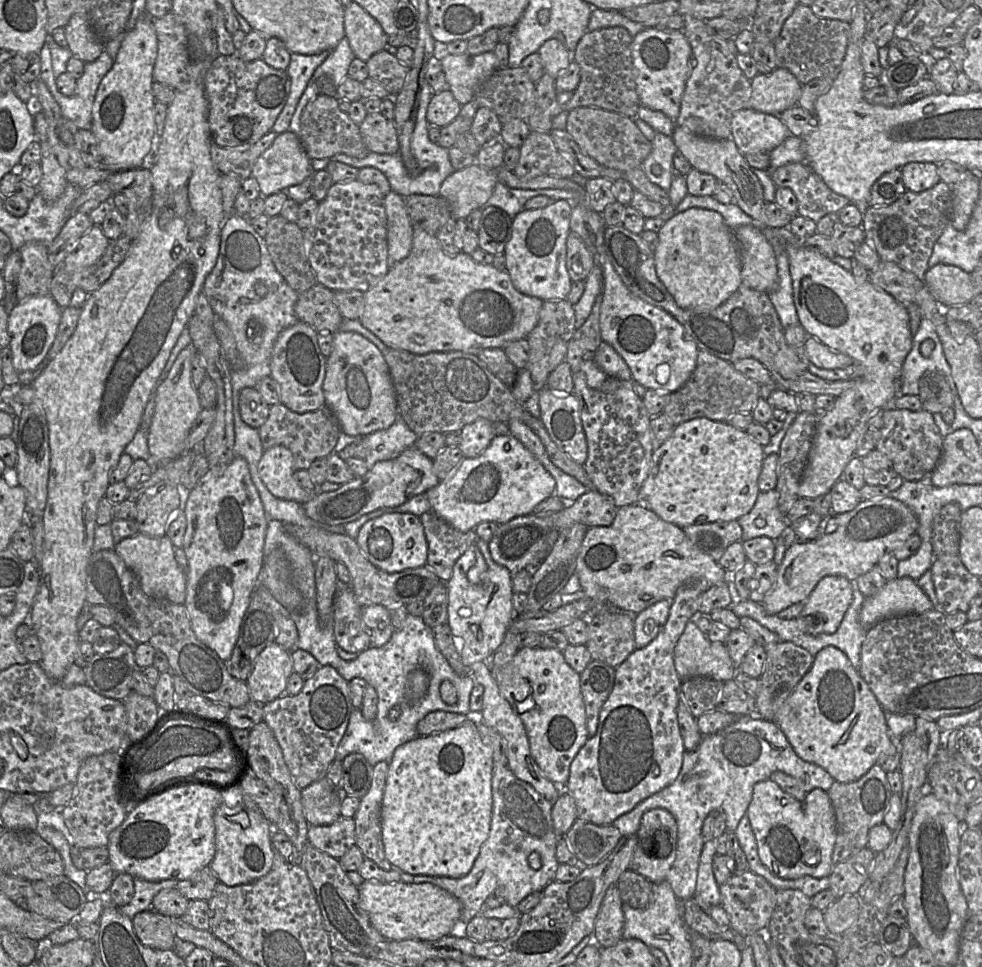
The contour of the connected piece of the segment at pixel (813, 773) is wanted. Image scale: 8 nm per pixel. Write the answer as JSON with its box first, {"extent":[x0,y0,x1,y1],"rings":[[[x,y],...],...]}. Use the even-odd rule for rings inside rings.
{"extent":[612,716,835,901],"rings":[[[741,716],[719,732],[703,736],[696,750],[685,751],[676,780],[617,818],[612,825],[623,837],[634,836],[644,813],[655,808],[669,811],[677,822],[678,845],[676,859],[665,881],[670,884],[680,901],[693,899],[705,843],[702,836],[704,820],[713,811],[723,812],[726,815],[726,831],[735,832],[752,800],[754,785],[768,780],[775,771],[781,771],[800,781],[806,793],[815,788],[828,791],[835,781],[821,766],[801,759],[773,721],[758,716]]]}

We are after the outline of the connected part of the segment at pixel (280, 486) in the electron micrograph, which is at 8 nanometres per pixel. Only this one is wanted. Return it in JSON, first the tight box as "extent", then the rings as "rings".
{"extent":[258,446,317,504],"rings":[[[273,446],[265,450],[258,471],[267,489],[279,499],[303,504],[317,494],[317,490],[305,490],[298,484],[295,479],[295,458],[285,446]]]}

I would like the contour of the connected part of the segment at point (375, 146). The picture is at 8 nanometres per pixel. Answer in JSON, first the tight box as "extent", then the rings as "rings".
{"extent":[359,113,399,154],"rings":[[[368,113],[359,125],[367,149],[378,154],[397,154],[399,143],[394,119],[389,120],[379,113]]]}

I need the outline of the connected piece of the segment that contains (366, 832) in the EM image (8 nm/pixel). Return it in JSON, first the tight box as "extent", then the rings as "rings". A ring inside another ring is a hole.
{"extent":[354,761,393,871],"rings":[[[385,761],[378,762],[373,767],[371,787],[361,798],[360,807],[354,817],[355,845],[365,858],[372,860],[385,871],[393,867],[384,853],[381,829],[381,806],[388,770],[389,763]]]}

